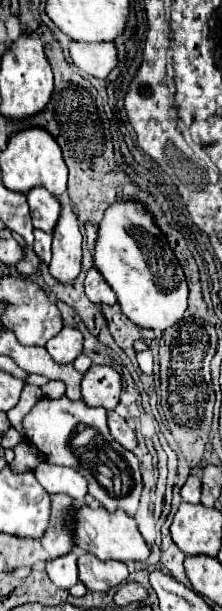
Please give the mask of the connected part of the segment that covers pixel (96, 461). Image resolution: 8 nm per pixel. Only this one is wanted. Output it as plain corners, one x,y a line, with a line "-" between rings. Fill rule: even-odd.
43,397
39,403
35,403
35,407
25,415
23,419
23,429
25,429
25,437
29,441
33,441
33,445
45,455
45,459
49,463
55,463
55,465
69,465
73,469
77,469
81,475
87,477
89,481
89,493
99,499
103,503
103,507
107,511
117,511
117,509
123,509
127,515
135,515
137,511
137,505
139,505
139,495
141,495
141,489
143,489
143,483
141,483
141,471
139,471
139,461
137,457
123,449
109,433
107,429
107,411
101,409
101,407
87,407
85,401
71,401
69,397
61,397
61,399
47,399
-
87,427
93,427
93,447
87,447
91,443
91,439
83,441
79,439
79,435
87,429

